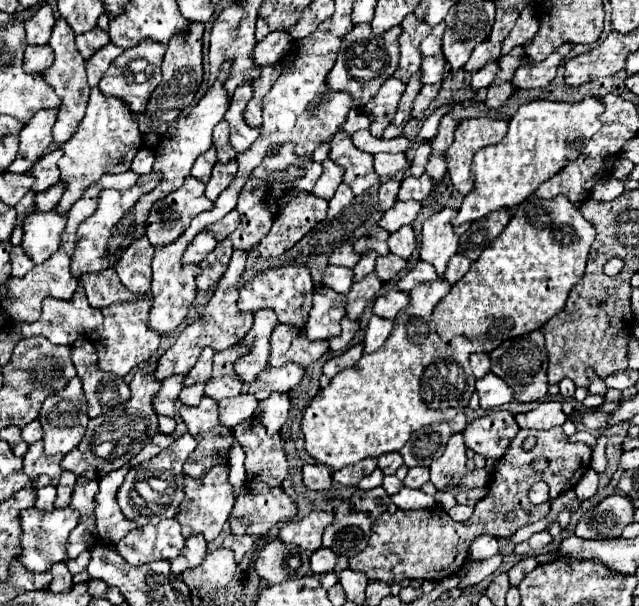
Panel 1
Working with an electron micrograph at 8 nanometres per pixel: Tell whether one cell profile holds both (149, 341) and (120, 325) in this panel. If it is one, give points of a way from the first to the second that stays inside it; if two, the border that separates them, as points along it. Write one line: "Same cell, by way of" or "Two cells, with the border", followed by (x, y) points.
Same cell, by way of (139, 330)

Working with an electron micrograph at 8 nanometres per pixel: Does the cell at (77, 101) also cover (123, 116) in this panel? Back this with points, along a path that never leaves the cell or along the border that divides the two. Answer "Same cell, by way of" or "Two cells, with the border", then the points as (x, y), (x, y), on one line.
Two cells, with the border (62, 146), (72, 139), (72, 136), (76, 133), (76, 128), (84, 119), (91, 89)

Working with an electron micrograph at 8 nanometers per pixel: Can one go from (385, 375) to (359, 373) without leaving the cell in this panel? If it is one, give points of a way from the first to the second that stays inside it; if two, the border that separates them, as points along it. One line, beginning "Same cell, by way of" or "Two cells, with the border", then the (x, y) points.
Same cell, by way of (372, 374)

